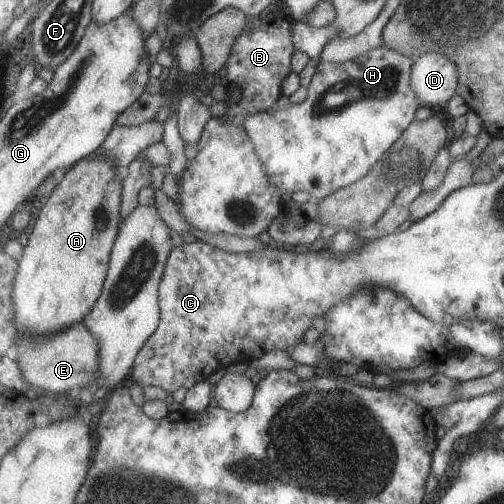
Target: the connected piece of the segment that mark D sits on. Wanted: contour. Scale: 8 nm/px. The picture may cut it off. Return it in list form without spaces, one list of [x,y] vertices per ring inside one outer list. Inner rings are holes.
[[[425,53],[414,59],[410,68],[411,90],[420,106],[433,107],[456,94],[457,71],[443,53]]]

